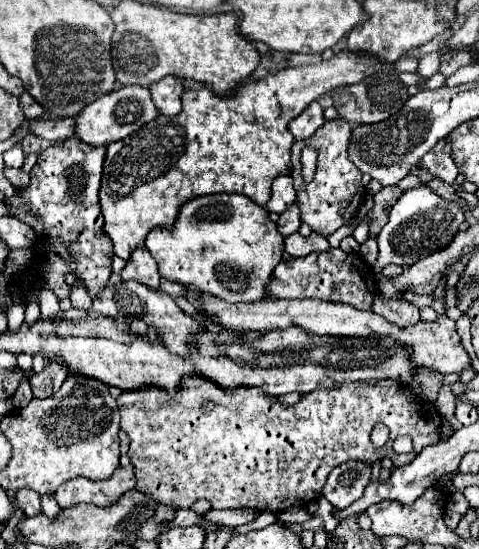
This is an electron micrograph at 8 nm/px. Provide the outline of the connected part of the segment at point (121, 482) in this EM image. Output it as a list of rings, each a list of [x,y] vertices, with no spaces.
[[[119,466],[111,478],[107,480],[87,480],[87,478],[71,478],[63,482],[57,492],[57,504],[61,508],[67,508],[71,504],[87,502],[95,506],[111,506],[119,502],[119,498],[131,490],[135,490],[137,478],[133,472],[133,466]]]

